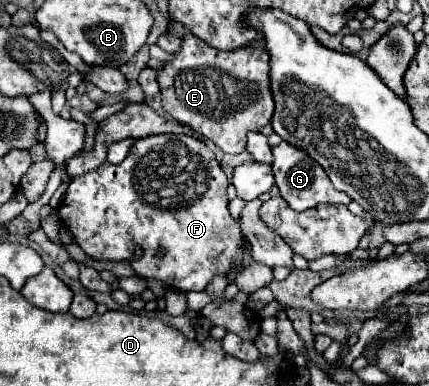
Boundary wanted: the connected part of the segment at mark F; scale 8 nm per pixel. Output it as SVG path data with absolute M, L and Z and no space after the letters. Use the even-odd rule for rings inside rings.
M159 134L159 136L149 136L149 138L139 138L133 142L133 146L129 148L129 154L127 158L113 166L109 162L103 162L97 170L91 170L83 176L77 176L73 178L67 194L63 196L63 202L59 204L59 220L61 224L73 234L73 238L77 240L77 244L85 250L85 254L89 254L91 258L95 260L129 260L129 264L133 266L133 270L137 272L137 276L141 278L157 278L157 280L163 280L167 286L171 286L173 290L181 290L181 292L201 292L205 290L205 286L213 280L213 276L217 274L229 274L231 266L235 262L241 262L243 260L243 252L249 248L249 244L245 242L245 236L241 234L241 228L239 228L239 222L235 222L229 214L229 202L225 198L225 192L227 192L227 178L219 166L219 162L215 160L215 154L211 152L211 148L199 140L199 138L193 138L193 136L185 136L185 134L179 134L179 136L167 136L167 134ZM163 246L167 252L163 258L157 258L157 248ZM135 248L141 248L143 250L143 256L141 258L135 258Z

